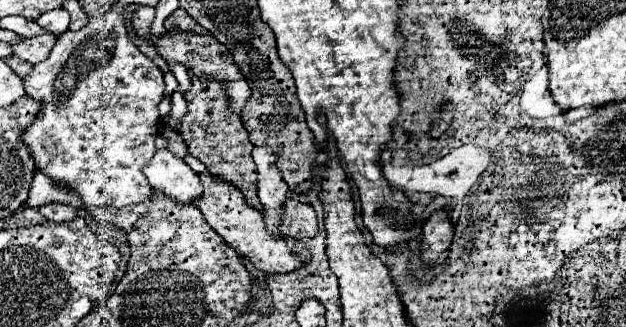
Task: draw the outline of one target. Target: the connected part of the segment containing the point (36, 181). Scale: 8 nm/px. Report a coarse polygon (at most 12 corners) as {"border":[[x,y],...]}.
{"border":[[35,173],[23,209],[67,203],[67,189],[59,189],[47,175]]}

